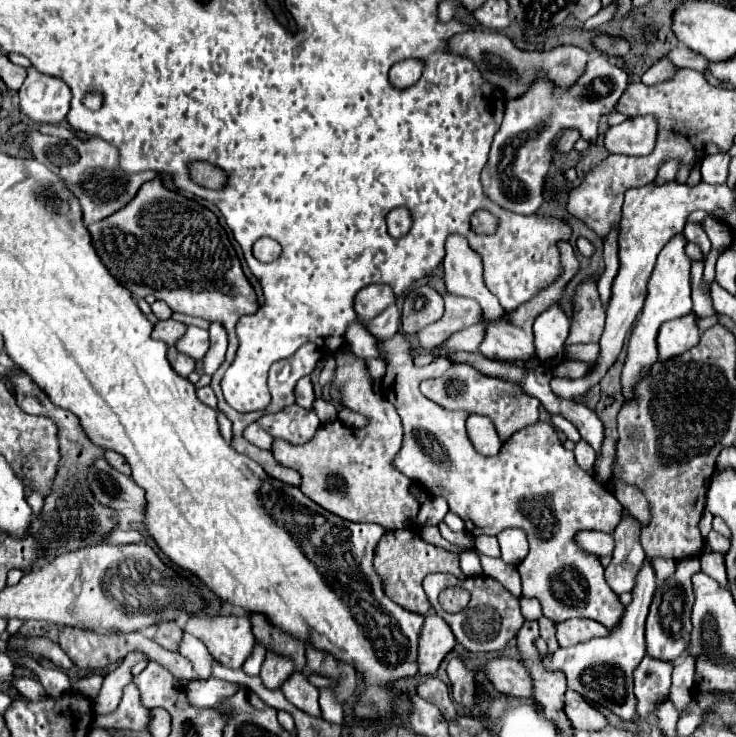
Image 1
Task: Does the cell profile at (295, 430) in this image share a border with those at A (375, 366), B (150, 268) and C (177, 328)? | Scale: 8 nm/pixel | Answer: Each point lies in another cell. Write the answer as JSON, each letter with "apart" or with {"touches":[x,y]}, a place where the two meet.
{"A":"apart","B":{"touches":[275,412]},"C":"apart"}

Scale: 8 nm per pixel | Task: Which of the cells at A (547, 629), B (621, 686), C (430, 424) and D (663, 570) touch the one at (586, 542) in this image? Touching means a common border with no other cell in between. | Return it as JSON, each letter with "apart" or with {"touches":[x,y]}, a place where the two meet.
{"A":"apart","B":"apart","C":{"touches":[583,548]},"D":"apart"}

